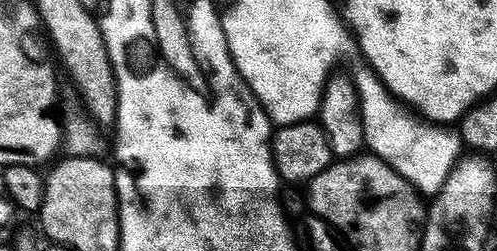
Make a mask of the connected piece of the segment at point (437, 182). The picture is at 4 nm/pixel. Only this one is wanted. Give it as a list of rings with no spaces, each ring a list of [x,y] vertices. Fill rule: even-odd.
[[[361,65],[355,76],[357,96],[361,102],[361,120],[365,134],[365,147],[378,155],[384,163],[406,180],[414,191],[425,197],[436,195],[445,184],[451,169],[463,155],[460,134],[441,125],[434,125],[414,117],[381,84],[368,65]],[[413,118],[413,119],[412,119]]]

